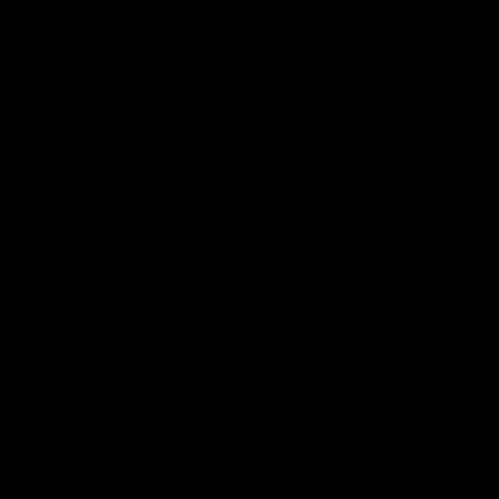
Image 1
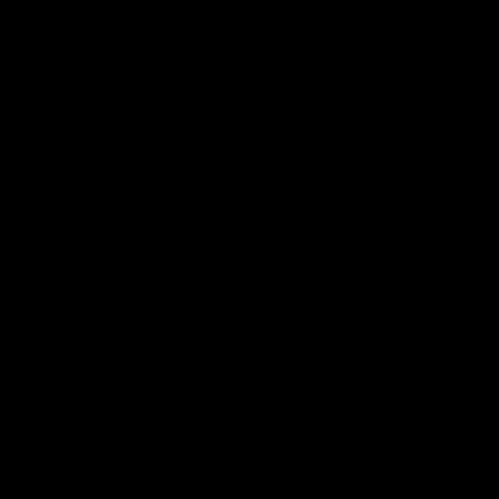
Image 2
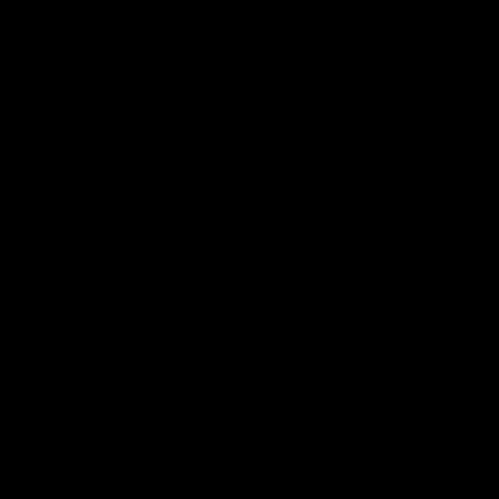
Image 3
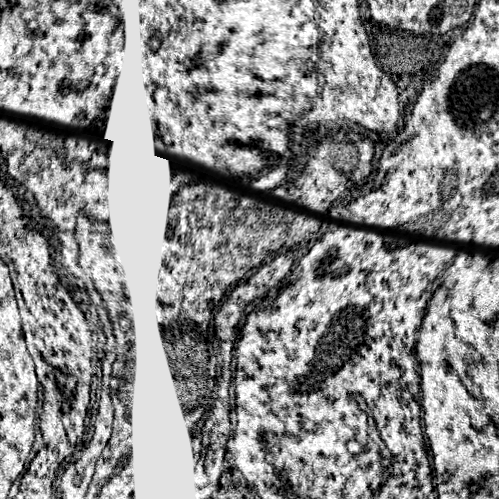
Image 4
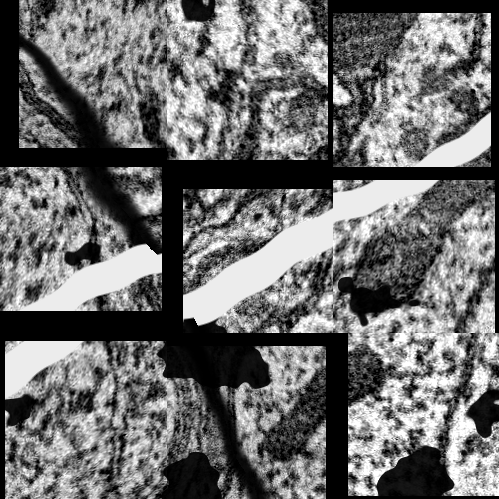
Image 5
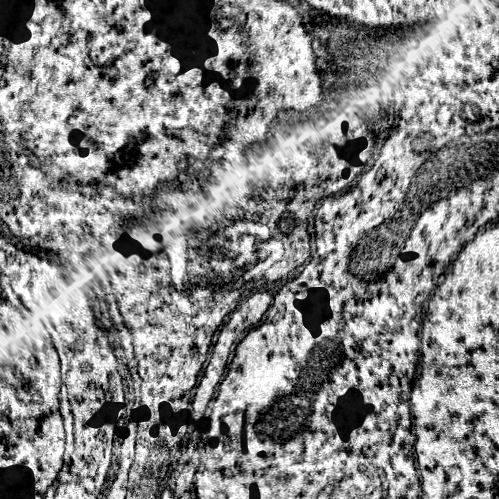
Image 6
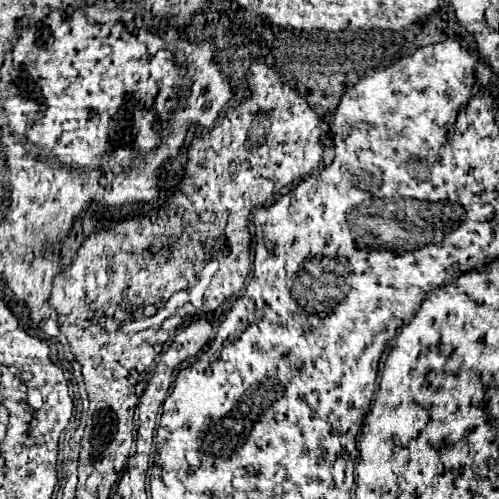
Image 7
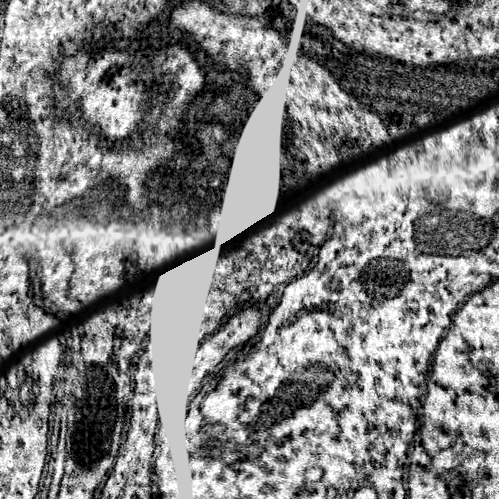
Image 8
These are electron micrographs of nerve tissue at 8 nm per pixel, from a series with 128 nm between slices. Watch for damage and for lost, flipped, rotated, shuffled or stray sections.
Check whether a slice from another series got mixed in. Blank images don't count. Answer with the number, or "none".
none

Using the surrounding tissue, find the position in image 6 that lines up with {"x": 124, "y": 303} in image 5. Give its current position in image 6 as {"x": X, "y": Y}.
{"x": 72, "y": 331}

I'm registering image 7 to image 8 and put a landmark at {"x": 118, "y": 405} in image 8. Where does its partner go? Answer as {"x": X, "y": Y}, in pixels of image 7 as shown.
{"x": 120, "y": 430}

